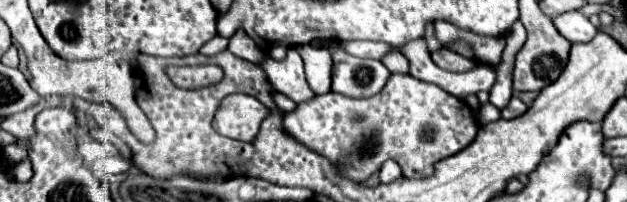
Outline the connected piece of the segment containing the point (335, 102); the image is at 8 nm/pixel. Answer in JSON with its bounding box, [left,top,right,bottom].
[284,75,480,181]

